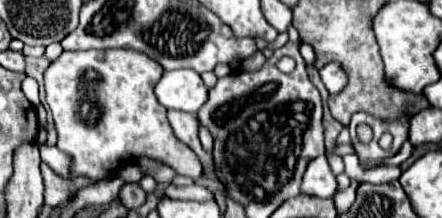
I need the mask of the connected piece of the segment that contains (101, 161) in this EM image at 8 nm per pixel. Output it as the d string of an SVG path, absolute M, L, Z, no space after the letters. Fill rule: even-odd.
M127 48L63 52L49 64L45 70L47 104L57 124L57 148L73 158L69 180L83 176L97 184L111 178L127 158L137 156L159 160L195 182L201 178L203 168L197 154L175 138L167 122L167 108L153 94L161 74L163 68L153 58Z

